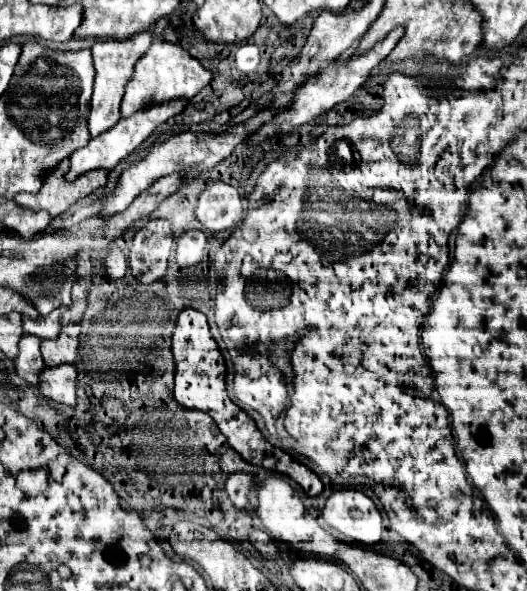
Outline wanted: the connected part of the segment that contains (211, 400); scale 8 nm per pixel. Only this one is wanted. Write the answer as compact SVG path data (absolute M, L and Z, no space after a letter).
M186 308L180 312L176 320L176 328L172 334L172 352L176 362L176 388L174 396L178 404L186 404L186 408L202 410L202 408L234 408L238 406L228 398L226 390L226 364L224 356L214 342L206 316L194 308Z

